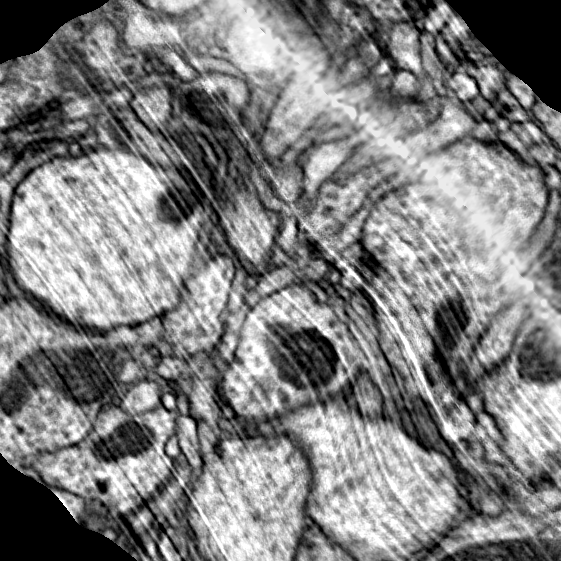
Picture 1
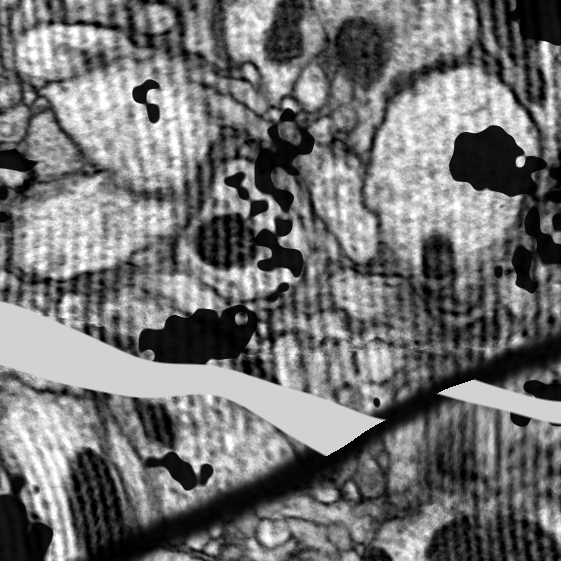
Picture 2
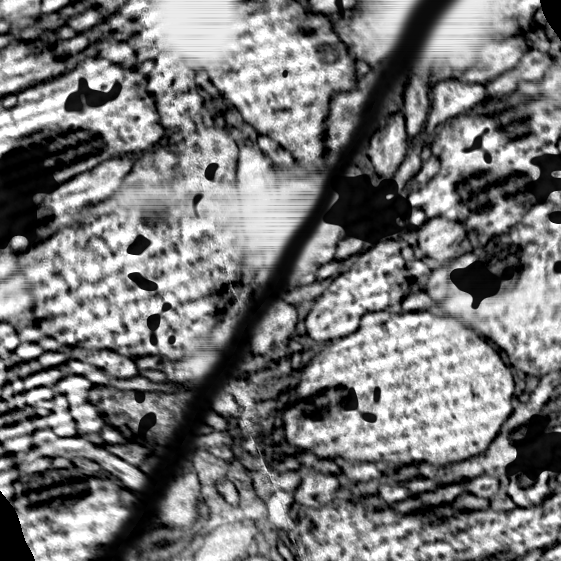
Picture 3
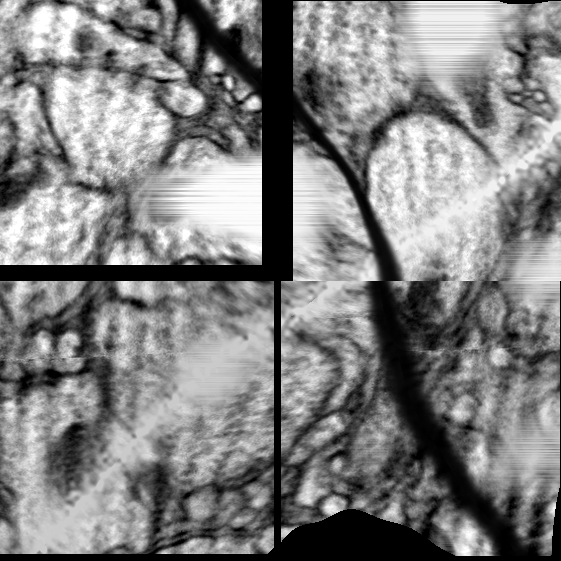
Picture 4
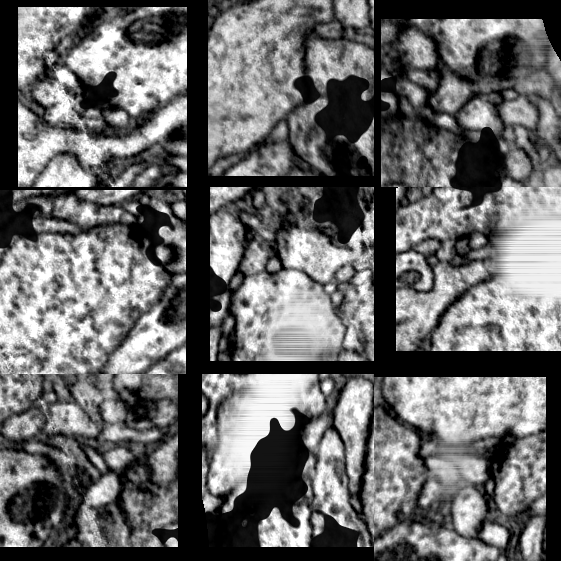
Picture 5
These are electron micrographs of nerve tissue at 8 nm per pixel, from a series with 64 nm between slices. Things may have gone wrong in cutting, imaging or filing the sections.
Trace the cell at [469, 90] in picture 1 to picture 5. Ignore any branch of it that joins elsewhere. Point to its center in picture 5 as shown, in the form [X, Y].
[519, 165]

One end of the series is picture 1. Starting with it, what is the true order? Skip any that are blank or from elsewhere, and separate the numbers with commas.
1, 2, 3, 4, 5

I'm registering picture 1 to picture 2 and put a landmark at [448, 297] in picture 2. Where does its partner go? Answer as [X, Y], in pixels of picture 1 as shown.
[204, 162]

